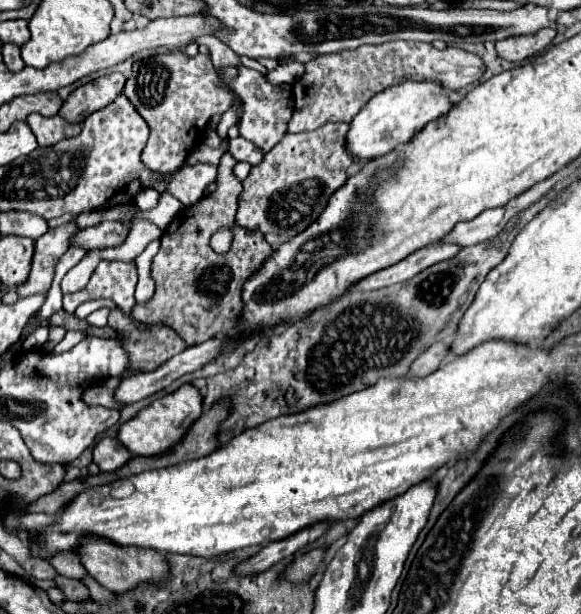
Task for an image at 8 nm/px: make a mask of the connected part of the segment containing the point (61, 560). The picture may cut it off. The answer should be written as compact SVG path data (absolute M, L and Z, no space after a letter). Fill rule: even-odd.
M72 552L52 554L52 556L48 558L48 562L58 570L58 574L62 574L62 576L66 576L66 578L76 578L76 580L80 580L82 576L86 576L84 566L78 562L78 556L74 556Z

